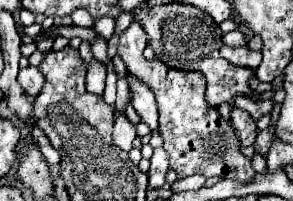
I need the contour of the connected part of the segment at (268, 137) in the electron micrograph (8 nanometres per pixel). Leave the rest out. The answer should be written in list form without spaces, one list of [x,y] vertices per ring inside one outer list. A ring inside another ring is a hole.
[[[270,125],[266,131],[258,133],[256,143],[254,143],[254,155],[264,155],[266,157],[266,151],[270,149],[272,139],[274,139],[274,125]]]

